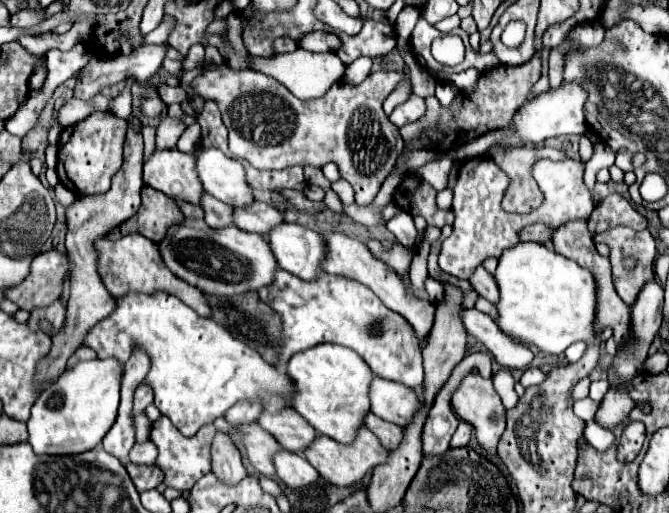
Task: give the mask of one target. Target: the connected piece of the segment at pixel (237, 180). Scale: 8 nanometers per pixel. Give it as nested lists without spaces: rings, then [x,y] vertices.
[[[208,147],[200,153],[194,151],[196,173],[206,193],[228,205],[248,205],[252,203],[252,191],[244,175],[244,167],[226,157],[222,151]]]

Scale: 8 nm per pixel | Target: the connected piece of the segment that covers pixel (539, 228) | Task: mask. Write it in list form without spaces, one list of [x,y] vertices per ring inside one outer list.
[[[534,223],[524,227],[524,231],[520,231],[520,241],[536,241],[542,245],[550,245],[552,235],[554,235],[552,227],[544,227],[544,223]]]

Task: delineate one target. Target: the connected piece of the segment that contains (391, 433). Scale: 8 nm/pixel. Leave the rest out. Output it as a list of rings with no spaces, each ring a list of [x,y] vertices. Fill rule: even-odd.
[[[374,413],[364,417],[364,427],[368,427],[380,439],[380,443],[386,449],[394,449],[402,439],[402,427],[398,427],[394,423],[388,423],[388,421],[376,417]]]

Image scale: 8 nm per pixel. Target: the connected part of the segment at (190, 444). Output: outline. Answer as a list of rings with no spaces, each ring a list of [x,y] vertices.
[[[160,417],[158,421],[154,421],[152,425],[152,435],[150,439],[156,443],[158,447],[158,459],[156,465],[164,471],[166,479],[164,483],[168,487],[194,487],[194,483],[204,477],[210,471],[210,443],[214,437],[216,429],[212,425],[204,425],[194,437],[184,437],[180,435],[180,431],[176,427],[172,427],[168,417]]]

